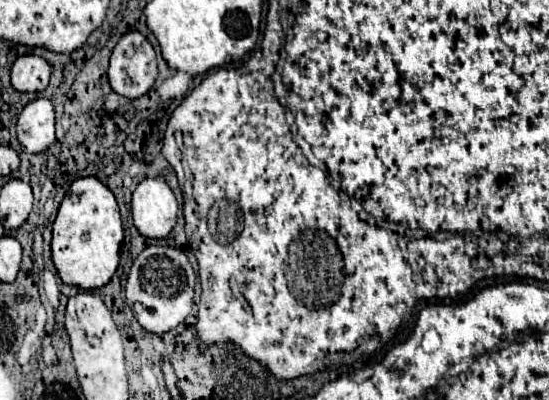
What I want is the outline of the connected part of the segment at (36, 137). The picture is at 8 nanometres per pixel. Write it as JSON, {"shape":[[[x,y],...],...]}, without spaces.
{"shape":[[[35,98],[23,108],[17,120],[17,138],[33,154],[55,142],[55,108],[49,98]]]}

